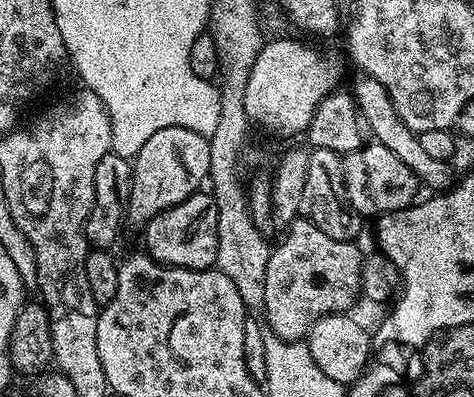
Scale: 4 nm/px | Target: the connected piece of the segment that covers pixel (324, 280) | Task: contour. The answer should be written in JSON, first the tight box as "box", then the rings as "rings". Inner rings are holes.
{"box":[263,217,362,342],"rings":[[[297,217],[284,231],[285,239],[269,251],[267,280],[263,288],[263,314],[269,317],[268,329],[284,342],[300,342],[317,318],[348,311],[357,294],[362,293],[361,264],[358,258],[321,258],[323,235],[315,224]]]}

